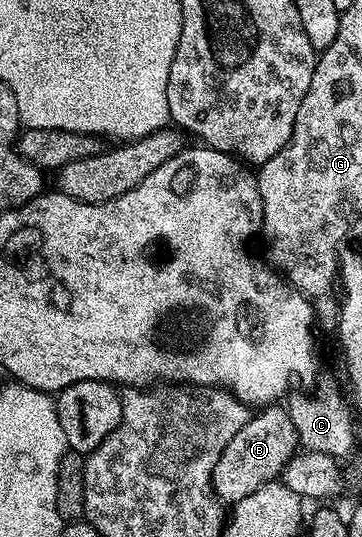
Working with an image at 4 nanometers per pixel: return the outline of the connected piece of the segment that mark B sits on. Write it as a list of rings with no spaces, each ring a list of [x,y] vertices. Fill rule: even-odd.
[[[281,405],[258,410],[249,418],[247,425],[243,425],[243,429],[239,429],[239,433],[227,441],[227,449],[223,449],[215,465],[213,492],[225,505],[243,501],[243,497],[251,497],[251,493],[255,493],[255,489],[263,484],[274,482],[298,451],[297,430],[288,410]]]

